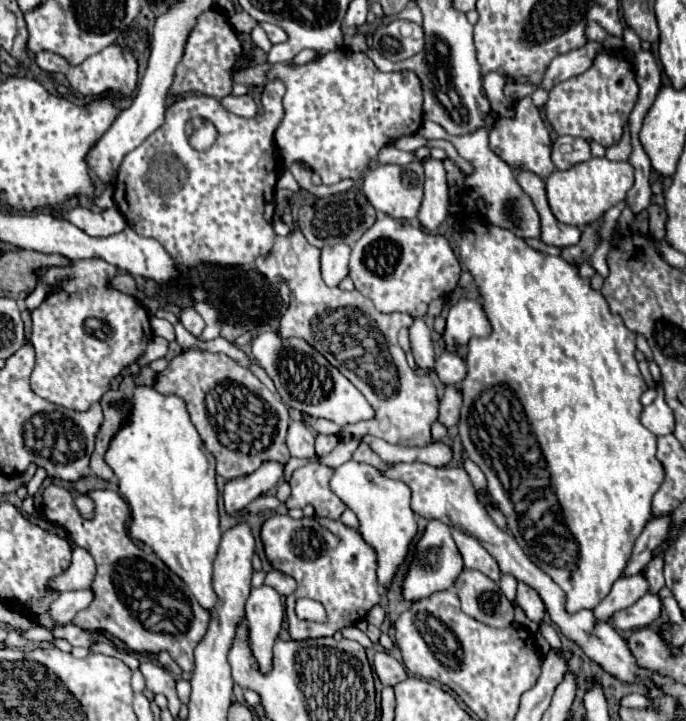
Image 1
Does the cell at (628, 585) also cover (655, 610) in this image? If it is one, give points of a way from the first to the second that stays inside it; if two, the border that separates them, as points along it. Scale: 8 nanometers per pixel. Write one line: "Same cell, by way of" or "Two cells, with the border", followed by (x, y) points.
Two cells, with the border (612, 623), (612, 617), (617, 612), (624, 611), (624, 609), (629, 608), (629, 606), (636, 604), (637, 600), (640, 600), (645, 594), (648, 593)

